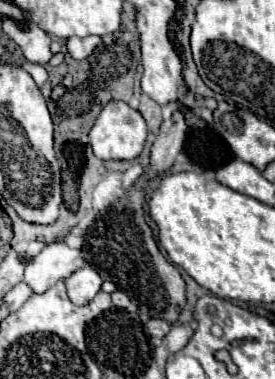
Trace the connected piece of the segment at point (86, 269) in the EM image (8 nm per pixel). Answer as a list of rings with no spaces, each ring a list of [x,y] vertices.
[[[83,266],[79,270],[75,270],[67,280],[65,280],[65,286],[67,286],[67,294],[71,298],[73,304],[87,304],[99,290],[101,290],[101,276],[99,272],[93,268],[93,266]]]

